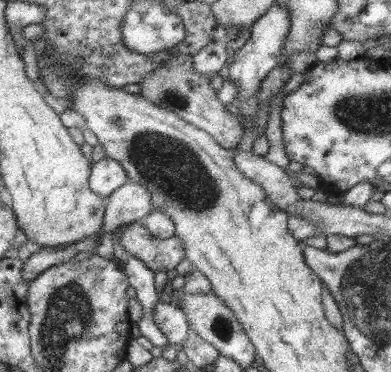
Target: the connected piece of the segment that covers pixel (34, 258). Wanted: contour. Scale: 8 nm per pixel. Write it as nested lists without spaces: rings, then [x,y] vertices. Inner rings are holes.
[[[100,237],[85,238],[80,242],[75,242],[74,244],[63,246],[62,248],[48,248],[47,246],[41,248],[36,253],[32,253],[31,257],[24,262],[23,277],[25,281],[30,282],[32,279],[35,279],[48,267],[70,261],[78,252],[82,252],[90,246],[94,246],[99,240]]]

